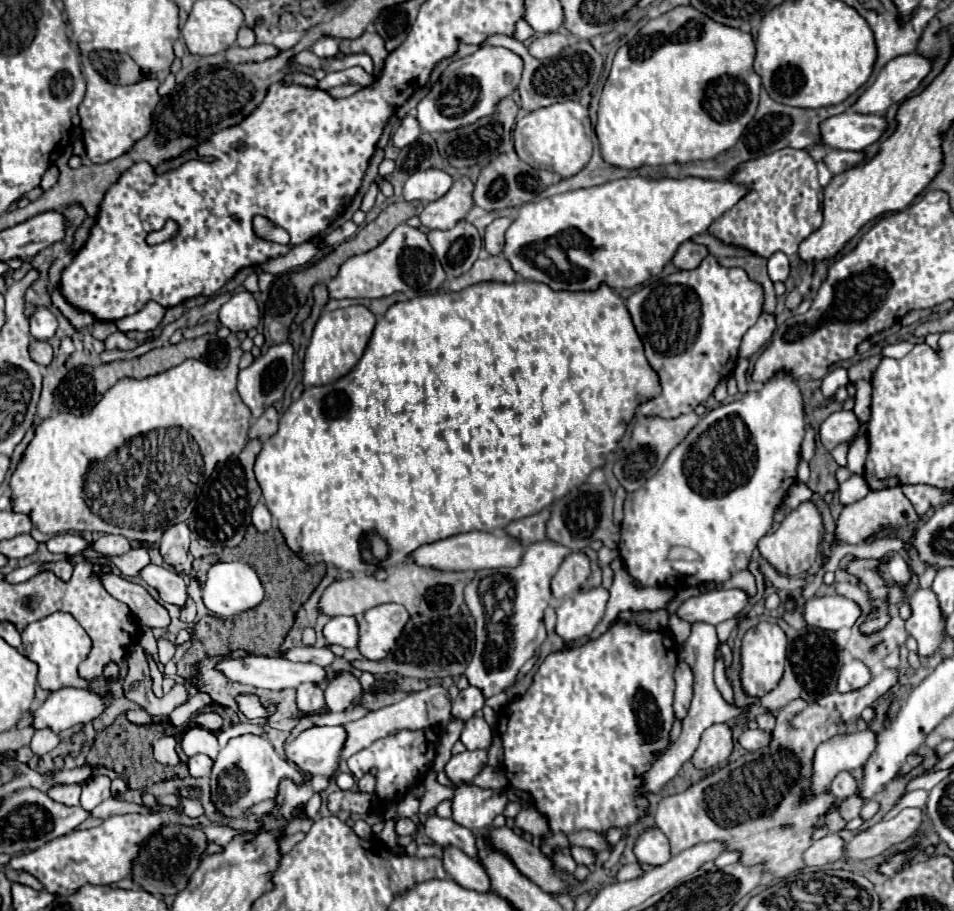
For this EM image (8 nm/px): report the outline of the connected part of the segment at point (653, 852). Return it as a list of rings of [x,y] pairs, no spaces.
[[[657,826],[647,828],[643,834],[639,834],[633,852],[641,864],[651,864],[651,866],[661,866],[671,858],[669,840]]]

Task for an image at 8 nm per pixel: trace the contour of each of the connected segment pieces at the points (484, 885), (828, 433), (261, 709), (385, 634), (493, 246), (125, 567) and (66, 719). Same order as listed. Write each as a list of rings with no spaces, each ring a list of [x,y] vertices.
[[[455,846],[443,848],[443,868],[449,874],[449,878],[453,878],[463,888],[487,892],[491,886],[483,866],[477,862],[471,862],[471,858]]]
[[[839,410],[835,414],[831,414],[819,428],[819,436],[821,436],[821,442],[827,450],[833,450],[835,446],[839,444],[845,444],[845,442],[851,442],[857,432],[859,432],[859,418],[855,416],[855,412],[851,410]]]
[[[239,696],[237,702],[239,702],[241,712],[243,712],[249,720],[253,720],[253,718],[267,718],[267,716],[275,710],[273,704],[263,706],[257,696]]]
[[[381,604],[363,614],[359,620],[359,650],[367,660],[383,660],[397,636],[401,636],[409,612],[401,604]]]
[[[497,218],[485,228],[485,238],[483,238],[483,248],[489,254],[501,254],[503,242],[505,242],[505,230],[509,228],[511,220],[509,218]]]
[[[139,544],[135,548],[131,548],[127,554],[117,556],[117,558],[109,558],[109,564],[115,566],[117,570],[121,570],[125,576],[137,576],[141,568],[145,568],[149,564],[149,552],[145,544]]]
[[[61,688],[49,694],[49,698],[39,704],[37,708],[31,708],[33,728],[49,728],[55,734],[61,730],[67,730],[75,724],[87,724],[93,718],[97,718],[107,700],[99,698],[95,692],[79,690],[79,688]]]

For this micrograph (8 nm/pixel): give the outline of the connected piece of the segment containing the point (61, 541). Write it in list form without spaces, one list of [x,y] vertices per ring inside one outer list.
[[[57,534],[47,542],[47,548],[49,552],[55,552],[55,554],[67,554],[67,556],[81,554],[85,558],[99,558],[99,554],[89,548],[89,542],[85,542],[77,534]]]

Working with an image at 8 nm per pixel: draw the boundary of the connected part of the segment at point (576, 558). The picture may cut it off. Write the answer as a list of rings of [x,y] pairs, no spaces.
[[[571,552],[569,556],[565,556],[557,574],[551,580],[553,596],[559,600],[559,598],[573,594],[587,580],[589,574],[591,574],[591,562],[587,554]]]

